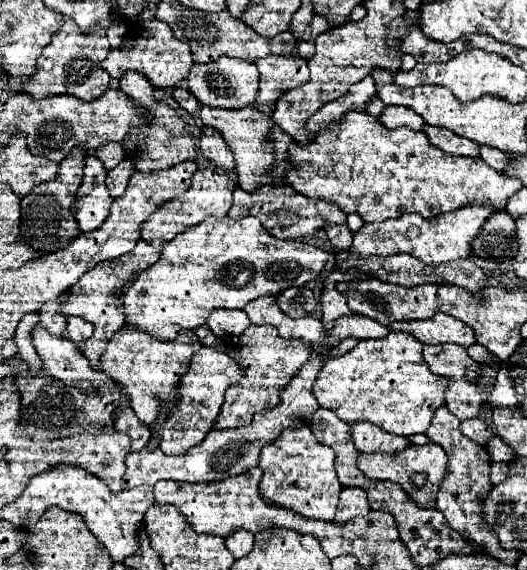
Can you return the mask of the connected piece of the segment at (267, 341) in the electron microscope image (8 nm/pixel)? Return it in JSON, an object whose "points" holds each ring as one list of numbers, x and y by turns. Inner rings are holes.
{"points":[[250,324,238,338,238,342,228,348,228,354,244,370,244,376,238,384,226,390,226,400,214,428,240,428,248,424,248,420,252,420,256,412,262,412,264,408,274,408,280,402,280,390,284,390,288,380,308,360,308,348,310,344,306,344,304,340,280,338,274,326]]}

